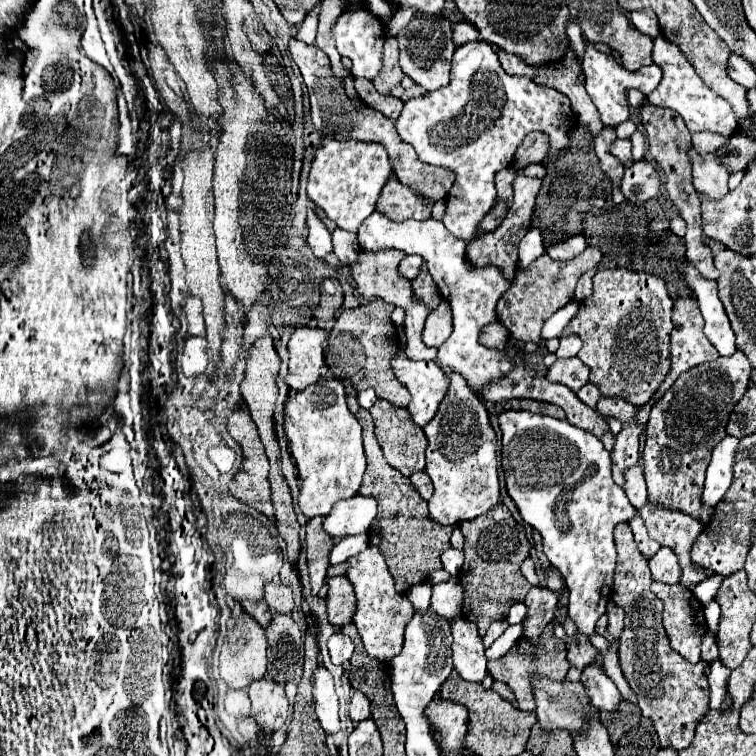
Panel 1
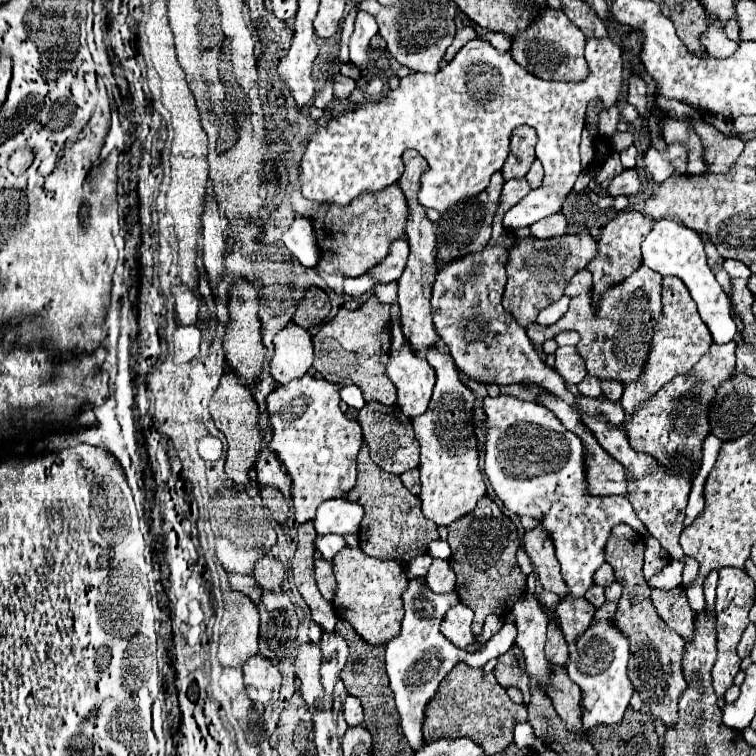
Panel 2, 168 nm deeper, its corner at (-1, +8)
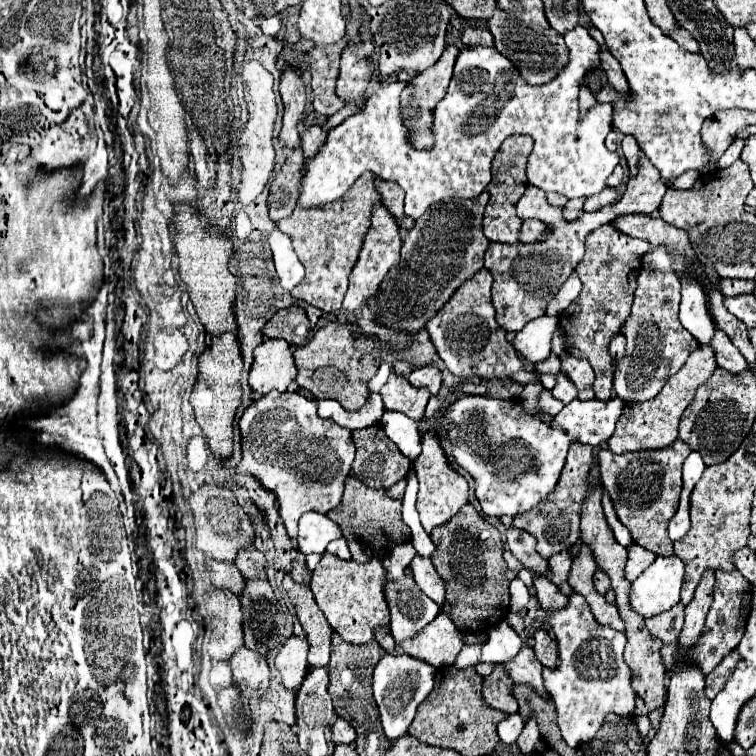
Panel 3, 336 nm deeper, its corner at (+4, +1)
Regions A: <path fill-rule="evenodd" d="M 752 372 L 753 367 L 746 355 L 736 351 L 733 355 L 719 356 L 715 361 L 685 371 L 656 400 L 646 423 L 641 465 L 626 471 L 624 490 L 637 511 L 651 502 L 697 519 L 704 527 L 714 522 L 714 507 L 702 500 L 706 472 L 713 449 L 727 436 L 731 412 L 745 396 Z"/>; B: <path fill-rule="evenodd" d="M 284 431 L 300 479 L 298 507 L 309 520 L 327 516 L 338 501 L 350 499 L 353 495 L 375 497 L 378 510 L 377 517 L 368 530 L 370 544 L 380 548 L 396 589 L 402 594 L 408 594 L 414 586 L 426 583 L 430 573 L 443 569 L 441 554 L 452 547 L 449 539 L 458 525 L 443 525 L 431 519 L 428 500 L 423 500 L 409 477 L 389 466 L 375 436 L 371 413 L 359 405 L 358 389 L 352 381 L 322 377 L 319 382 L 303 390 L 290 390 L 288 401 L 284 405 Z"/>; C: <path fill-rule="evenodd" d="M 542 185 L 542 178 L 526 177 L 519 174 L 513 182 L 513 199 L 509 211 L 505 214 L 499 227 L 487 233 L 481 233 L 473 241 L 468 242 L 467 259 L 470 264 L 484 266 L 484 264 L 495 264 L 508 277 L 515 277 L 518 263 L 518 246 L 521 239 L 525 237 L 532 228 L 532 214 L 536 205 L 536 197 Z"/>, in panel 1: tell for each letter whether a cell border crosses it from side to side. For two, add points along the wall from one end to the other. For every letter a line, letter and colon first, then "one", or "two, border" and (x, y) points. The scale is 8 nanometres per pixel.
A: two, border (641, 465), (645, 483), (649, 501)
B: two, border (340, 380), (346, 404), (361, 427), (361, 440), (366, 466), (358, 493)
C: one

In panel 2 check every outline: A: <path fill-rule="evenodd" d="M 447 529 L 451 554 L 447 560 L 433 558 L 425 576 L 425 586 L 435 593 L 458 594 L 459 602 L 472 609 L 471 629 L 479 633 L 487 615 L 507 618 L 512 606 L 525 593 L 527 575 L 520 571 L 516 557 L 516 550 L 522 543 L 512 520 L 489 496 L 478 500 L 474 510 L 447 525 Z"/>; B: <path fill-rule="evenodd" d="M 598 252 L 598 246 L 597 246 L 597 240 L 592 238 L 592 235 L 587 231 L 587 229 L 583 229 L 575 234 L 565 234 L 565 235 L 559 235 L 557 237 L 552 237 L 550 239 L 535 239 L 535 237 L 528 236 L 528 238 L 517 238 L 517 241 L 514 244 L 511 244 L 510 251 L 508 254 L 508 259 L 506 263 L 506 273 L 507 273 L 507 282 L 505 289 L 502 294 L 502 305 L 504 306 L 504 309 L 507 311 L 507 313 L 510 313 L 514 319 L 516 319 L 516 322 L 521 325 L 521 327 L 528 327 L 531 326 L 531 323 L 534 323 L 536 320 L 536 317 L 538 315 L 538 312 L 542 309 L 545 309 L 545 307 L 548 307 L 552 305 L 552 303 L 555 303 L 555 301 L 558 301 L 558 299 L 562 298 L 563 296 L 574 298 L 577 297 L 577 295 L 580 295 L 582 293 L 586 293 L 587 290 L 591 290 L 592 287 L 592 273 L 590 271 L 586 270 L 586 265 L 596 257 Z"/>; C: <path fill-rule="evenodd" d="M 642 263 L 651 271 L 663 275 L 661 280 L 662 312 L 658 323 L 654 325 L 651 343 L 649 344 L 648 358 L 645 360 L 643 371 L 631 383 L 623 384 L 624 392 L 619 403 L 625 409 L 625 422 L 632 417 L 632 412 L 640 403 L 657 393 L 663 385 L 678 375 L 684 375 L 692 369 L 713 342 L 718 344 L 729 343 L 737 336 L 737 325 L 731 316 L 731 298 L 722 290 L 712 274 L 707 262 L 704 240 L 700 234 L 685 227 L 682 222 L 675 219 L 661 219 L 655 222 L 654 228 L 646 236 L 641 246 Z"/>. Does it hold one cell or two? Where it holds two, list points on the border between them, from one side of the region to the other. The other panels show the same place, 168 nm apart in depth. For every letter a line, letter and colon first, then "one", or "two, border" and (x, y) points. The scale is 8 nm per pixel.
A: two, border (447, 560), (446, 562), (454, 573), (455, 591)
B: two, border (585, 268), (579, 270), (569, 280), (563, 289), (563, 295)
C: two, border (663, 276), (675, 275), (683, 283), (713, 341)

